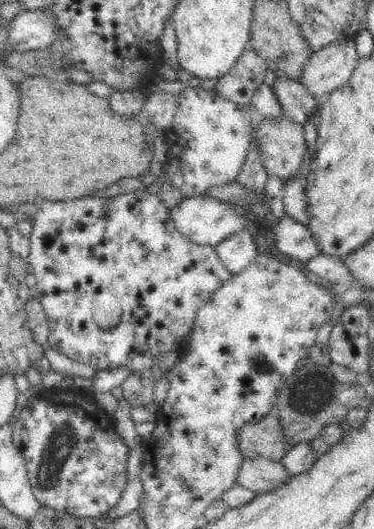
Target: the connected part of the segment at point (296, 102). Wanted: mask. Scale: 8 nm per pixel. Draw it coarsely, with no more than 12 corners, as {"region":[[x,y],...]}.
{"region":[[277,76],[283,117],[302,127],[320,102],[298,80]]}

